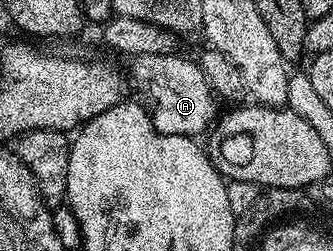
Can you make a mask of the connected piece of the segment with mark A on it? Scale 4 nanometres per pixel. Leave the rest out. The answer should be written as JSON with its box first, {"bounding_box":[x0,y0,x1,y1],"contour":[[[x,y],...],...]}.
{"bounding_box":[126,53,218,138],"contour":[[[137,53],[131,58],[132,66],[126,69],[126,77],[131,88],[136,89],[135,96],[152,114],[152,126],[160,133],[195,138],[196,133],[203,134],[215,122],[218,116],[217,98],[212,92],[210,83],[206,83],[206,75],[202,75],[199,64],[188,57],[179,57],[176,53]]]}

